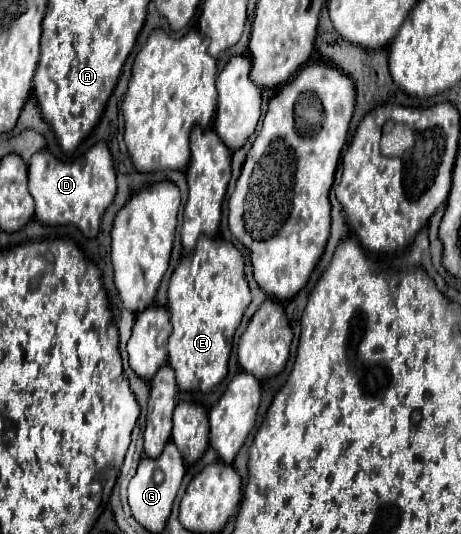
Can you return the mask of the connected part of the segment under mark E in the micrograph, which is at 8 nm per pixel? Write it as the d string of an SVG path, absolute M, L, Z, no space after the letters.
M200 237L196 250L182 258L170 278L168 310L174 332L168 340L168 362L176 372L176 384L184 392L210 392L228 374L228 356L232 348L234 332L242 320L246 306L250 304L250 290L244 278L244 258L240 250L222 238Z

